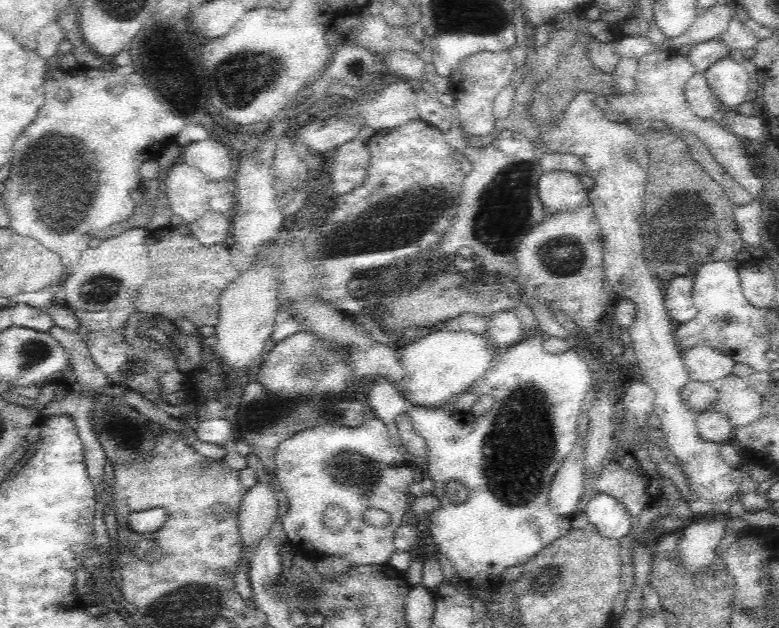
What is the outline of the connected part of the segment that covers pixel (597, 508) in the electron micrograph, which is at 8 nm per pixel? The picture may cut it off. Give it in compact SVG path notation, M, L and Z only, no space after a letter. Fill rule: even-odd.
M596 493L584 511L590 527L598 529L606 538L622 538L633 528L629 511L612 496Z

